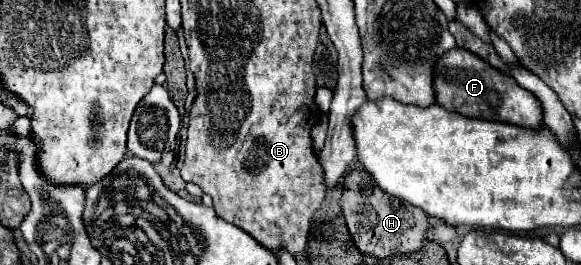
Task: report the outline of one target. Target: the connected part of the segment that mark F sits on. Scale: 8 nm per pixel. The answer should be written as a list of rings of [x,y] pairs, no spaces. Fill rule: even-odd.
[[[456,47],[438,61],[434,69],[434,89],[438,105],[448,111],[456,111],[466,117],[502,121],[516,127],[544,127],[544,111],[538,97],[522,89],[510,75],[486,65],[486,61],[480,61],[480,57],[474,57],[474,53],[468,53],[466,49]]]

